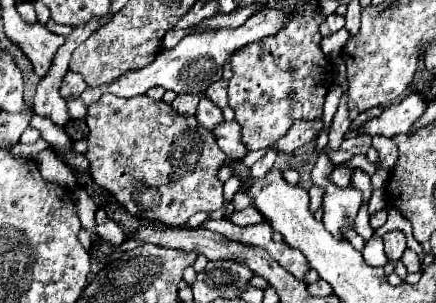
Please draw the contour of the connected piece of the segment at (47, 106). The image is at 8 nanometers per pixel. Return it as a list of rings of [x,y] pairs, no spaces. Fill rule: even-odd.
[[[96,23],[96,27],[74,27],[72,33],[66,37],[66,43],[56,53],[56,59],[52,61],[52,67],[50,67],[48,75],[44,75],[38,83],[38,89],[36,89],[36,95],[34,95],[36,115],[44,115],[44,117],[52,119],[58,127],[64,127],[68,123],[70,117],[68,117],[68,111],[66,111],[66,101],[60,95],[62,77],[68,71],[72,51],[80,43],[84,43],[84,39],[88,39],[94,31],[98,31],[102,25],[104,23]]]

